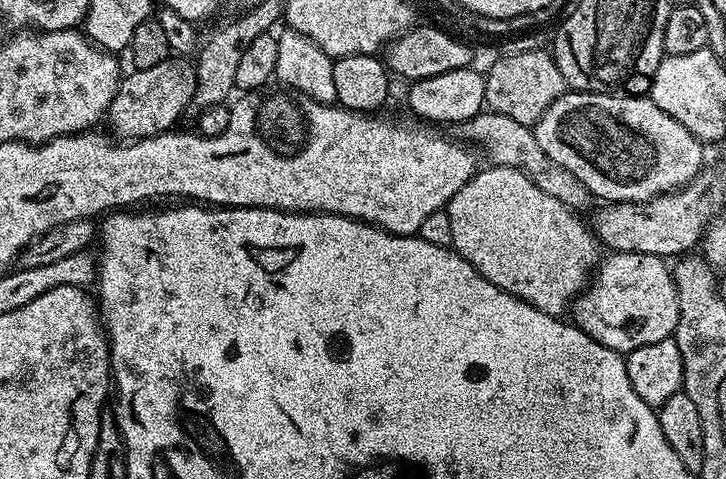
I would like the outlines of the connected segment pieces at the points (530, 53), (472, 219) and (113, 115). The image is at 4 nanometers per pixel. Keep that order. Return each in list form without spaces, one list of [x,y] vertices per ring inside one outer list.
[[[543,47],[496,58],[484,78],[484,103],[487,111],[506,114],[506,118],[514,118],[514,122],[529,126],[539,122],[542,114],[546,114],[549,106],[565,91],[562,70],[558,70],[556,58]]]
[[[481,167],[473,174],[462,190],[458,190],[458,194],[447,202],[451,247],[503,292],[526,301],[546,314],[563,317],[572,301],[588,287],[602,259],[602,245],[595,231],[585,221],[584,225],[579,220],[581,217],[558,198],[550,198],[550,194],[538,190],[538,186],[534,186],[534,182],[530,182],[528,175],[520,169],[487,167]]]
[[[172,54],[168,59],[158,62],[158,66],[137,68],[129,73],[129,76],[127,73],[121,79],[106,113],[106,124],[117,132],[115,135],[131,142],[175,129],[179,125],[176,123],[180,115],[196,99],[195,63],[183,55]]]

